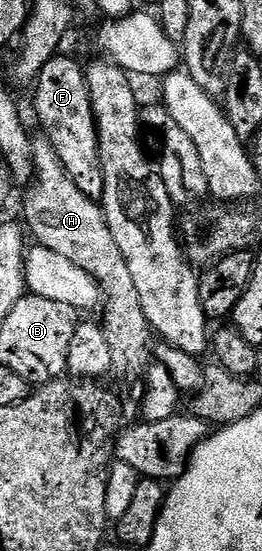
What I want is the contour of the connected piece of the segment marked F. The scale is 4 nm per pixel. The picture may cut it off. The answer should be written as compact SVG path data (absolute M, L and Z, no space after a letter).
M59 55L42 68L36 82L38 94L34 97L34 109L42 120L45 136L56 147L66 170L84 195L101 199L104 195L104 171L98 142L98 128L90 87L86 82L85 68L70 57Z

